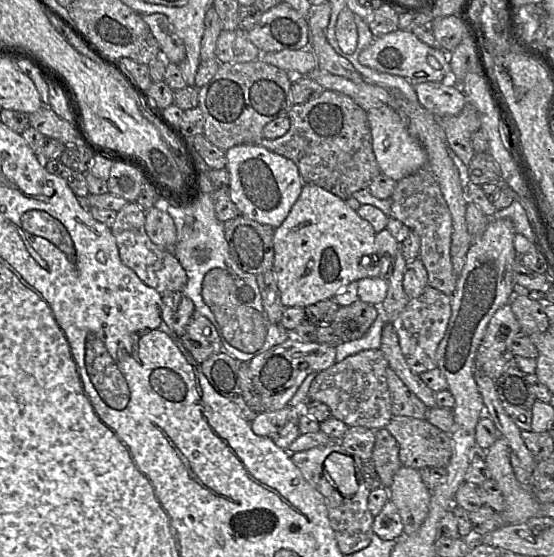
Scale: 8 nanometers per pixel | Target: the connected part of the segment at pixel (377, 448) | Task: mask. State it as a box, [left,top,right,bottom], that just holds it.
[371,428,401,489]

